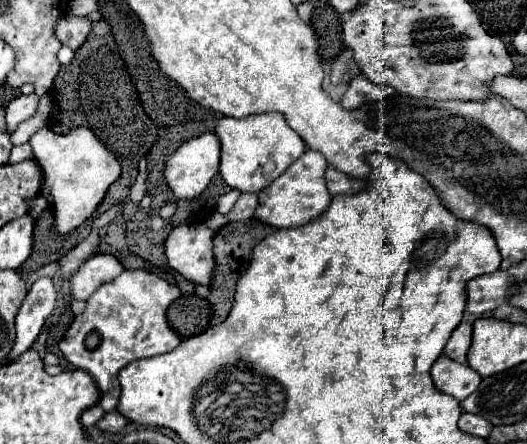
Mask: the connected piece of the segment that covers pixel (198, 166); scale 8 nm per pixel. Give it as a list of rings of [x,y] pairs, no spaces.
[[[203,133],[187,143],[183,143],[165,163],[165,183],[173,191],[175,199],[193,199],[205,191],[209,181],[219,171],[219,139],[215,133]]]

